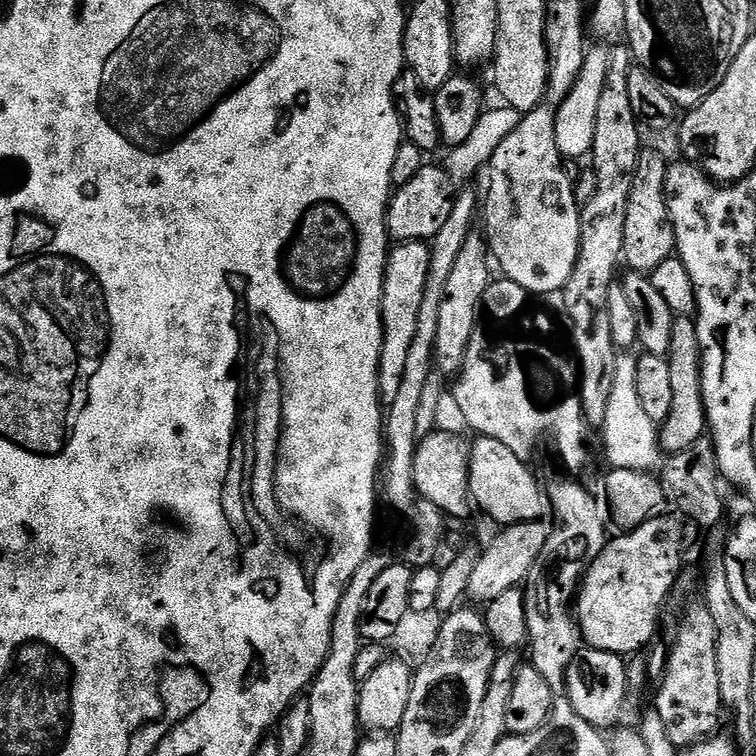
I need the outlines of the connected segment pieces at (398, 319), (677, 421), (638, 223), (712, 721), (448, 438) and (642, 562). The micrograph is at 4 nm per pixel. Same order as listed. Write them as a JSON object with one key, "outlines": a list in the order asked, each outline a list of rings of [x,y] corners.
{"outlines":[[[[409,240],[395,245],[388,253],[388,265],[384,271],[384,297],[382,298],[382,318],[384,337],[380,355],[380,398],[389,402],[399,388],[417,325],[418,310],[426,287],[427,271],[430,270],[429,245],[419,240]]],[[[677,316],[672,321],[672,345],[668,351],[670,383],[674,389],[674,402],[670,414],[658,428],[658,443],[661,453],[671,454],[694,446],[694,442],[705,439],[708,419],[702,398],[700,381],[700,343],[696,337],[696,322],[692,316]]],[[[645,147],[634,170],[634,182],[630,186],[630,202],[626,210],[626,230],[622,233],[622,260],[631,271],[650,274],[662,262],[673,259],[676,251],[674,226],[668,223],[668,207],[664,197],[669,161],[654,149]]],[[[703,603],[696,605],[684,616],[684,621],[676,628],[676,637],[672,645],[667,645],[664,662],[664,675],[659,677],[660,689],[656,692],[654,711],[658,718],[662,718],[662,726],[666,730],[666,738],[677,750],[693,748],[695,744],[717,735],[722,713],[722,701],[718,690],[718,664],[716,650],[716,631],[714,618],[710,618],[710,610]]],[[[440,428],[417,443],[413,456],[413,482],[417,495],[438,506],[451,519],[466,520],[470,517],[470,520],[474,514],[474,501],[468,488],[468,453],[466,442],[464,444],[460,437]]],[[[665,514],[617,537],[617,540],[609,539],[589,563],[576,599],[576,617],[587,647],[617,651],[628,658],[636,654],[631,652],[647,649],[653,643],[660,611],[680,572],[680,543],[684,532],[671,514]]]]}

